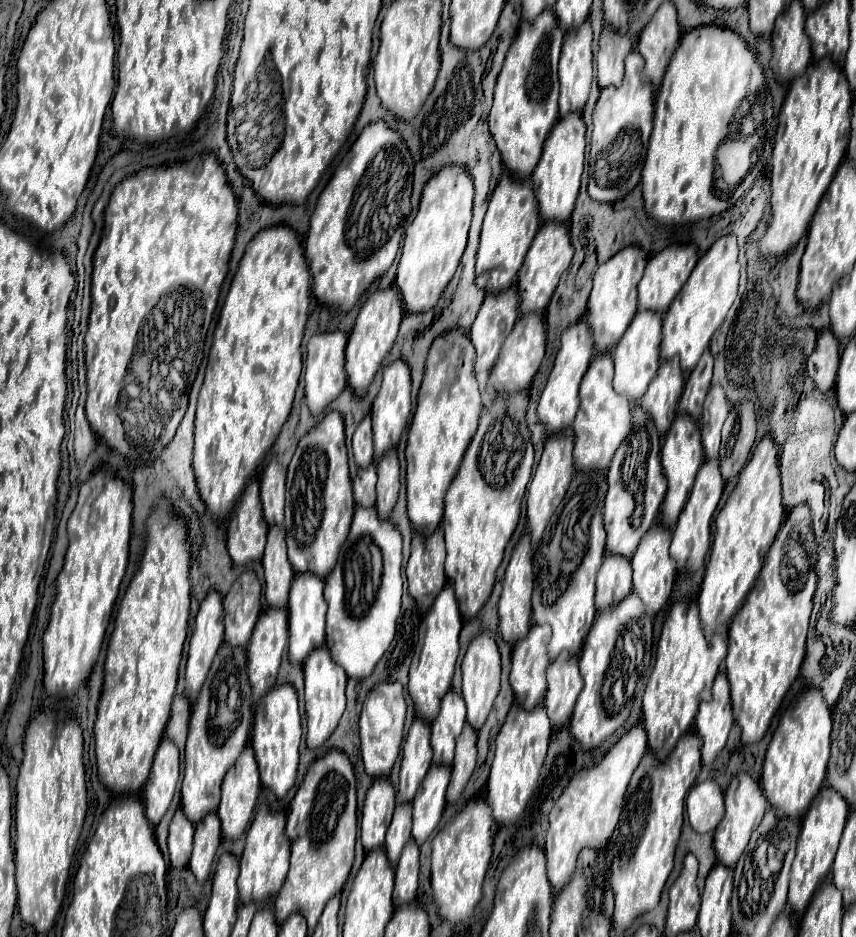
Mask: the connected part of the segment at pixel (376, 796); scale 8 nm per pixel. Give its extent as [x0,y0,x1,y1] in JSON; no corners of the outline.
[361,777,395,851]

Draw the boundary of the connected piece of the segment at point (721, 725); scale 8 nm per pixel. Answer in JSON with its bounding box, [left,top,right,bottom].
[695,673,733,763]

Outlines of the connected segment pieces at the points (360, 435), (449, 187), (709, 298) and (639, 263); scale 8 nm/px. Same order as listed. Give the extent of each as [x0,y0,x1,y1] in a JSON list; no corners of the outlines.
[[353,415,373,467],[395,165,473,313],[661,233,739,371],[587,245,647,353]]

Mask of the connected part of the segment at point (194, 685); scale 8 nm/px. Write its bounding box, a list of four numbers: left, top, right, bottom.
[185,591,223,701]

